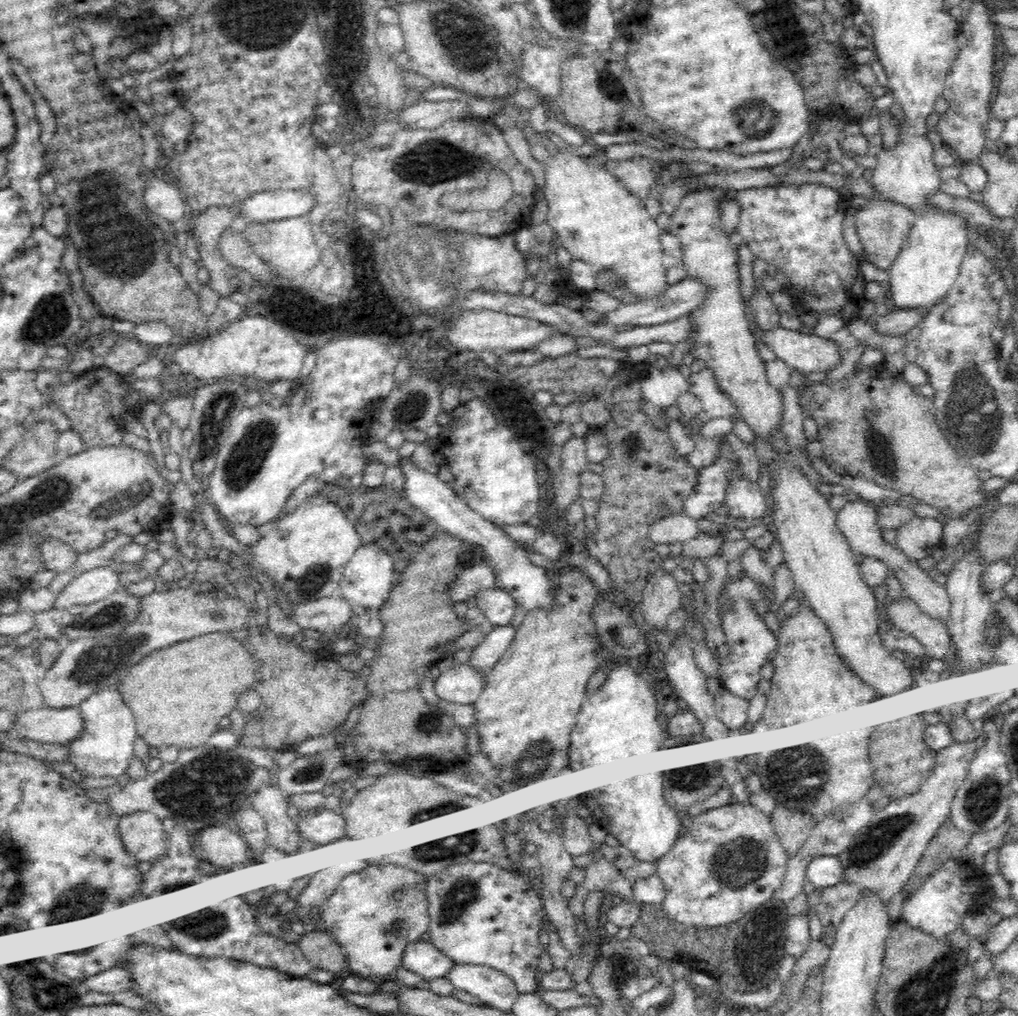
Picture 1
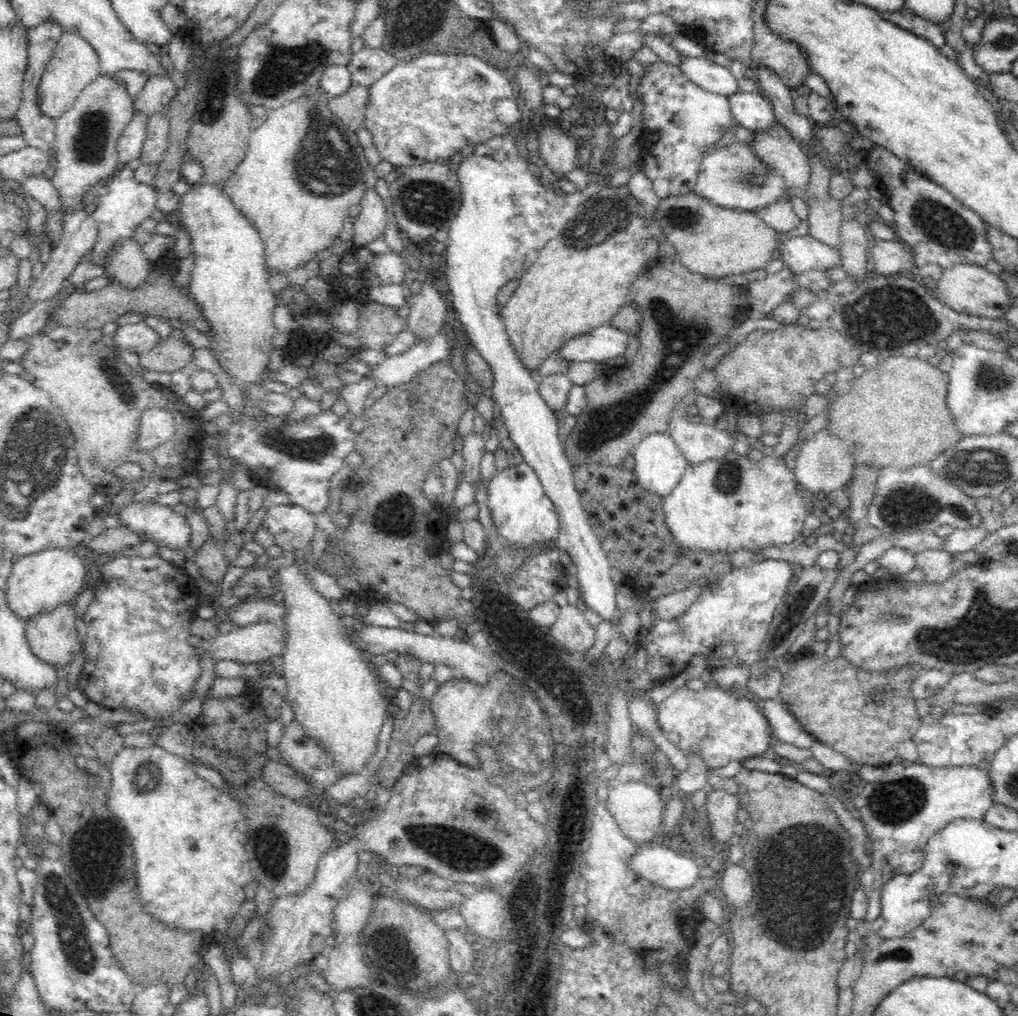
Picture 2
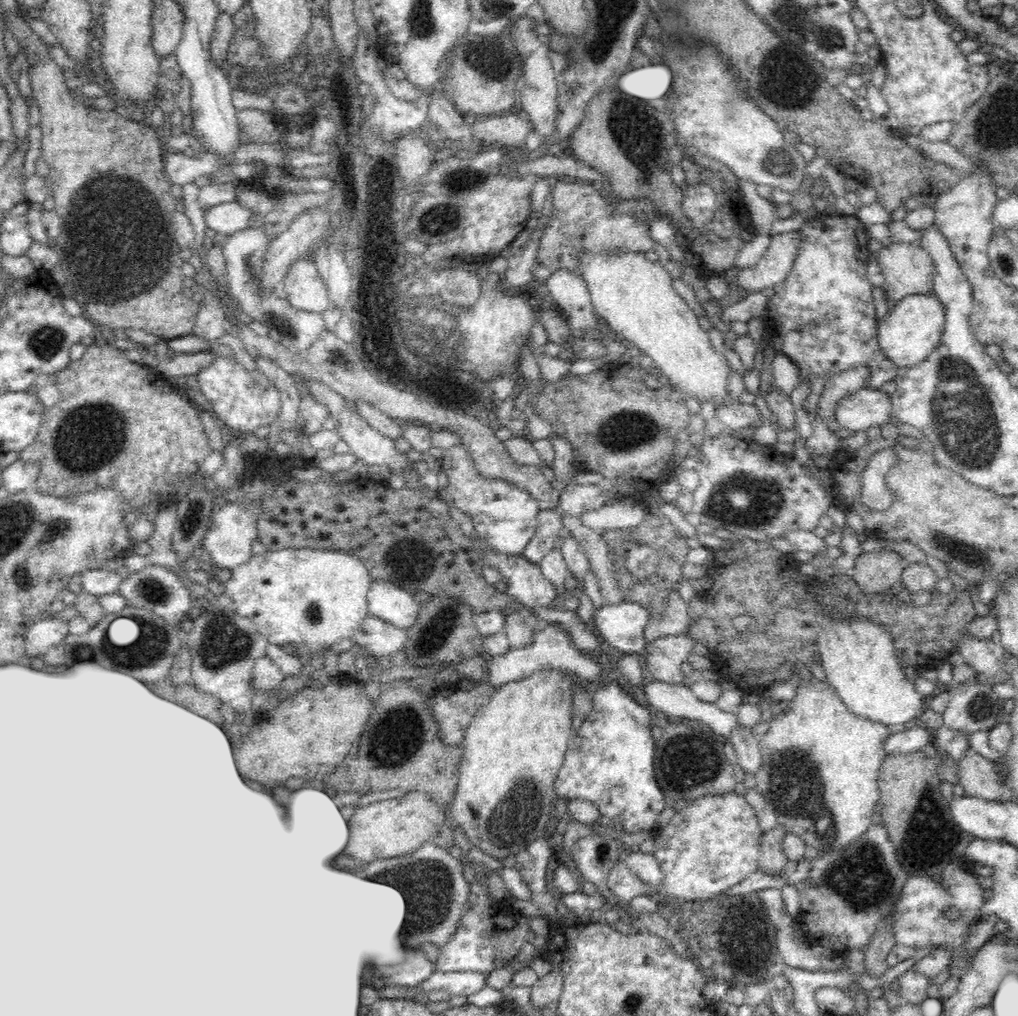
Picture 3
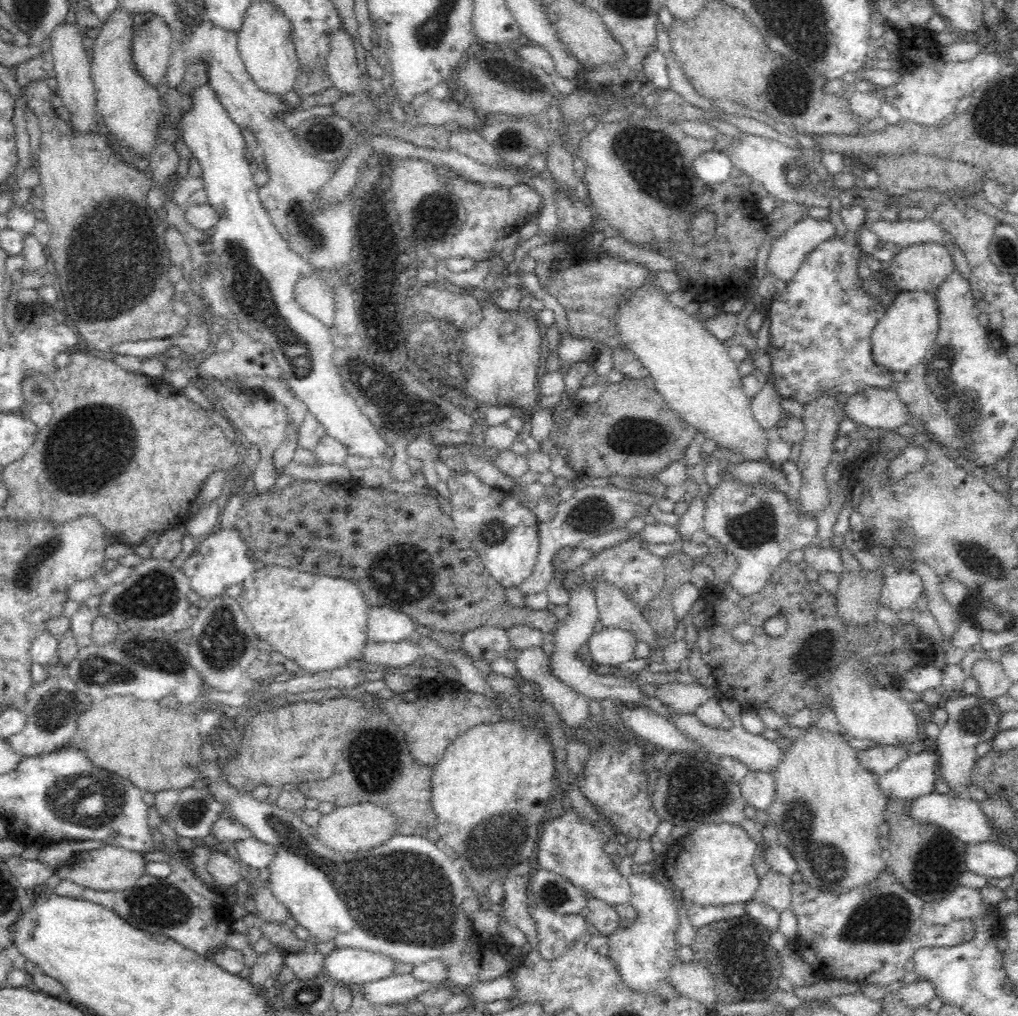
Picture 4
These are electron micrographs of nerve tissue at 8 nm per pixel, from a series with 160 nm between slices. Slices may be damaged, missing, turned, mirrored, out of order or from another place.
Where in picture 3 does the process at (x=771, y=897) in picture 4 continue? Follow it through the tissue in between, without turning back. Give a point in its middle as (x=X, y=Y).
(x=772, y=861)

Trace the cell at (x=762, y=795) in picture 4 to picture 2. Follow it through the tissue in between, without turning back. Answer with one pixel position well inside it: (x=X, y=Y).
(x=370, y=222)

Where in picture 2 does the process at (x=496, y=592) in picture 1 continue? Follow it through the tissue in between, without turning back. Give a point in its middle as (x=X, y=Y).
(x=554, y=389)

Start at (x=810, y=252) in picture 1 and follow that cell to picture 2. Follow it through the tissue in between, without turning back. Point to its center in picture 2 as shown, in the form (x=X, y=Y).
(x=136, y=656)

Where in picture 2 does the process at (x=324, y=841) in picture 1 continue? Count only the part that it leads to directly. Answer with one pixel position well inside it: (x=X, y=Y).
(x=799, y=254)

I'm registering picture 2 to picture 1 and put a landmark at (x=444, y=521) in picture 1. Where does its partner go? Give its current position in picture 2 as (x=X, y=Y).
(x=576, y=507)

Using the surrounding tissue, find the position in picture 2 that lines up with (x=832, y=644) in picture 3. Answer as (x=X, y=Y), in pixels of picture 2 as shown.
(x=258, y=275)

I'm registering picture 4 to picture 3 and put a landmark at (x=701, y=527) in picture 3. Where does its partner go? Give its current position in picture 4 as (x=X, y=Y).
(x=703, y=534)

